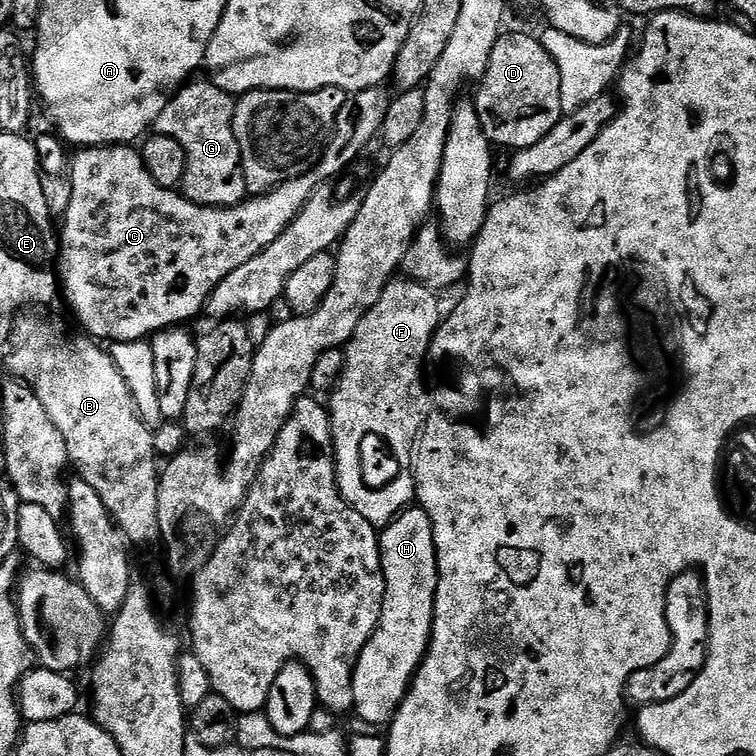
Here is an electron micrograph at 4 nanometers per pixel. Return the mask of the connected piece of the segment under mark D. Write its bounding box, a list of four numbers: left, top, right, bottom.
[474,32,562,150]

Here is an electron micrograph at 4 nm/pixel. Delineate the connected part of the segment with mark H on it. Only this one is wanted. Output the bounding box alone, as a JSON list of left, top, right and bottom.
[352,506,440,724]

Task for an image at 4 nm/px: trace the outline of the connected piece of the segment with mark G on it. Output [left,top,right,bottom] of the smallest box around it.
[154,78,249,208]

